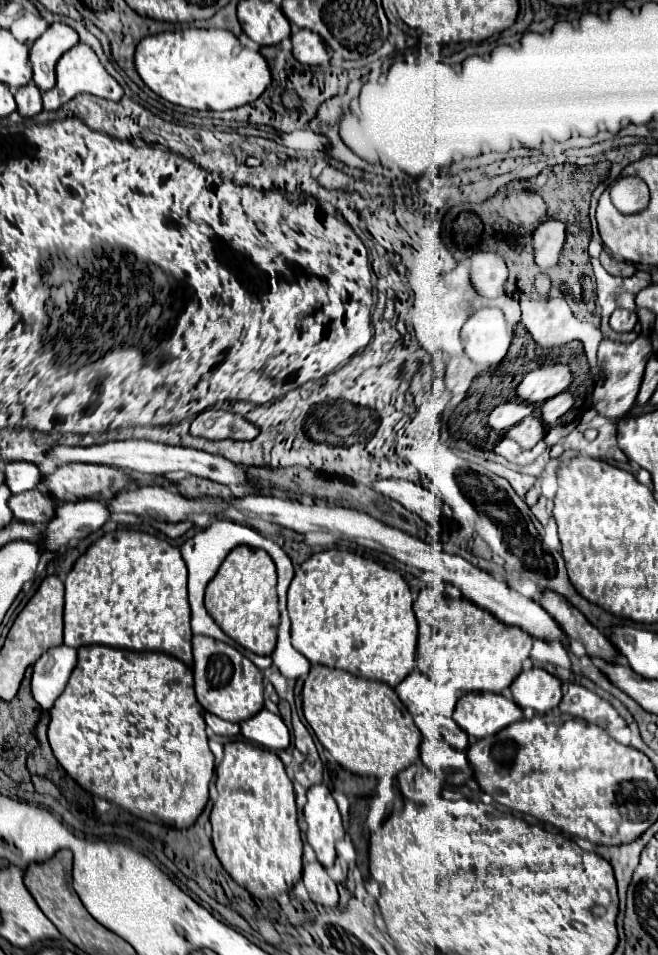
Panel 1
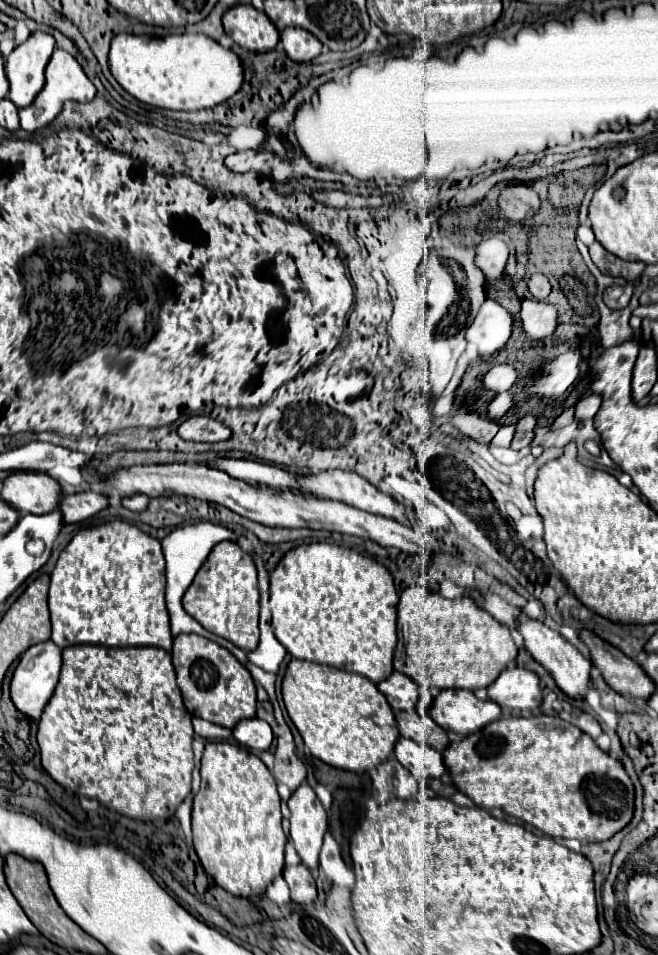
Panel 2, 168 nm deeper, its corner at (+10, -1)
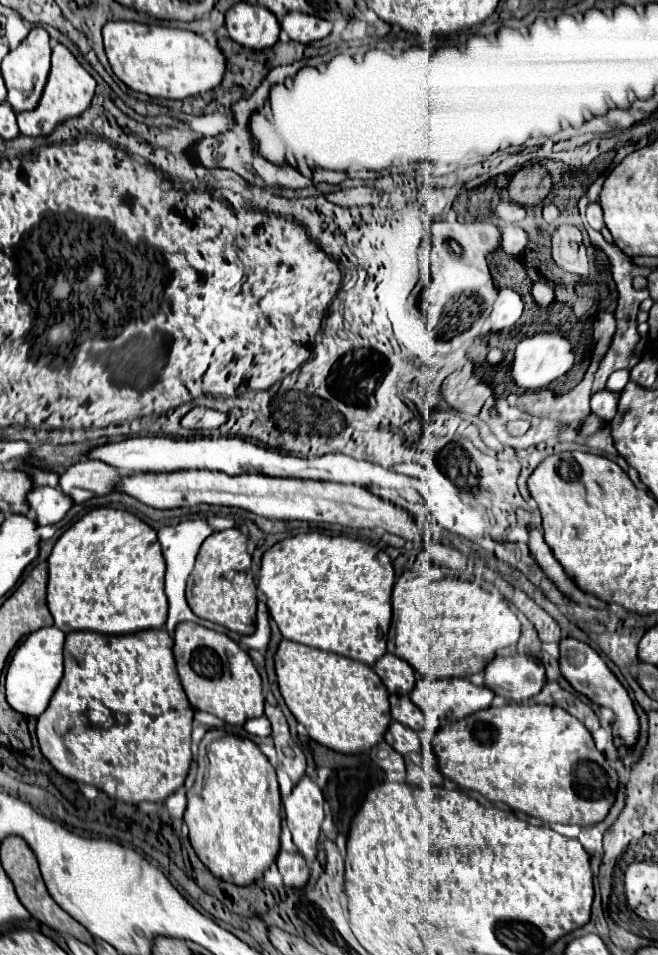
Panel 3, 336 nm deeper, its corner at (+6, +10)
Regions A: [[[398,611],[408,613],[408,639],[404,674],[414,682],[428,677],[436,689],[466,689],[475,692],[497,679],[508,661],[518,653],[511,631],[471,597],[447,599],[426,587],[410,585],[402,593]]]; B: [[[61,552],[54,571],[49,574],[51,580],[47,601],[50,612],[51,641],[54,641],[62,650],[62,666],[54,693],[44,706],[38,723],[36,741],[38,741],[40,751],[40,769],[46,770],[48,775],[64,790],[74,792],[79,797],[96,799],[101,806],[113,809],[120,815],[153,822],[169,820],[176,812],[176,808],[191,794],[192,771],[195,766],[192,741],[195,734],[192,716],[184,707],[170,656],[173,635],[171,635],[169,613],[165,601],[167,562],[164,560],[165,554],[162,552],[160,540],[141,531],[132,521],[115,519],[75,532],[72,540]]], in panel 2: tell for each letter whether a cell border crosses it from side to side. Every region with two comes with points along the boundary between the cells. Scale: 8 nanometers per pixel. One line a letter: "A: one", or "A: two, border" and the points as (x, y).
A: one
B: two, border (62, 650), (70, 644), (88, 643), (118, 647), (148, 645), (157, 646), (169, 652)

